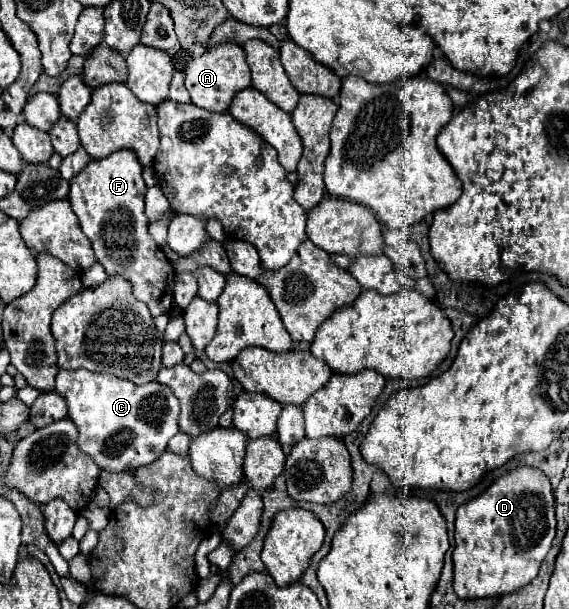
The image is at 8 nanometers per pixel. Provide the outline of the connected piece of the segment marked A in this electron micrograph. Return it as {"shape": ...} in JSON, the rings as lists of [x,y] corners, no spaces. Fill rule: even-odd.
{"shape":[[[224,41],[222,45],[214,45],[210,49],[206,49],[204,55],[194,57],[188,63],[184,75],[186,75],[186,89],[190,93],[192,103],[206,111],[226,111],[232,97],[238,91],[250,87],[250,83],[252,83],[244,49],[240,45],[234,45],[234,41],[232,43]]]}

